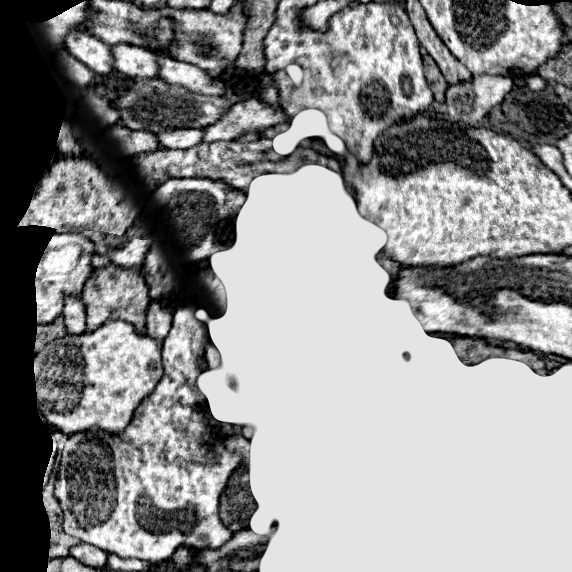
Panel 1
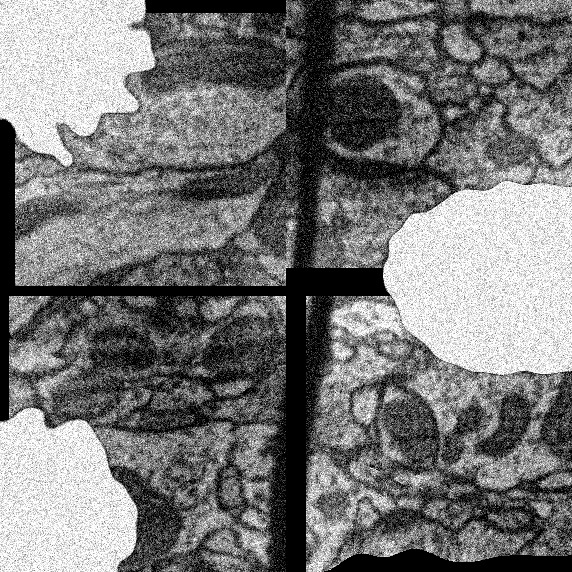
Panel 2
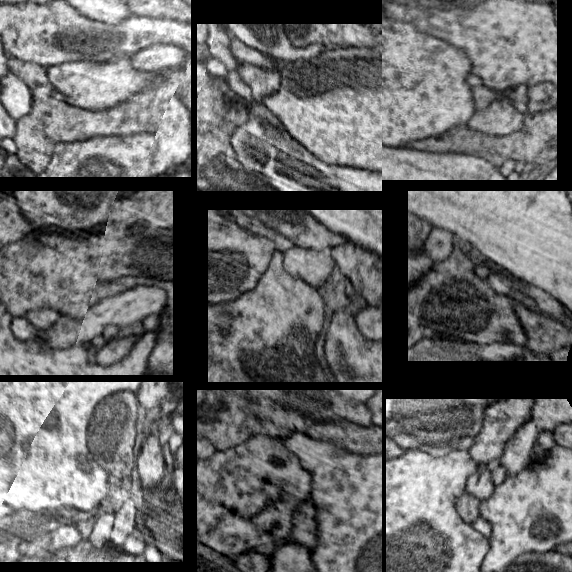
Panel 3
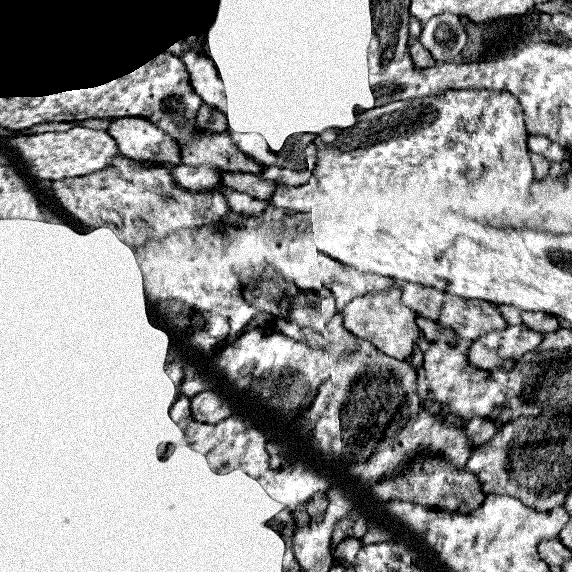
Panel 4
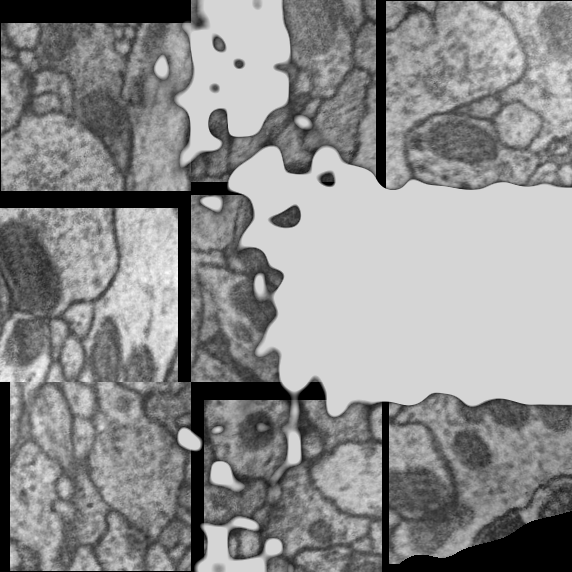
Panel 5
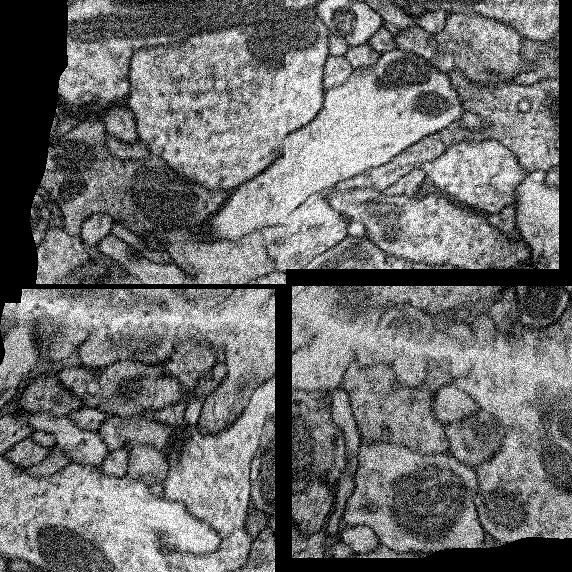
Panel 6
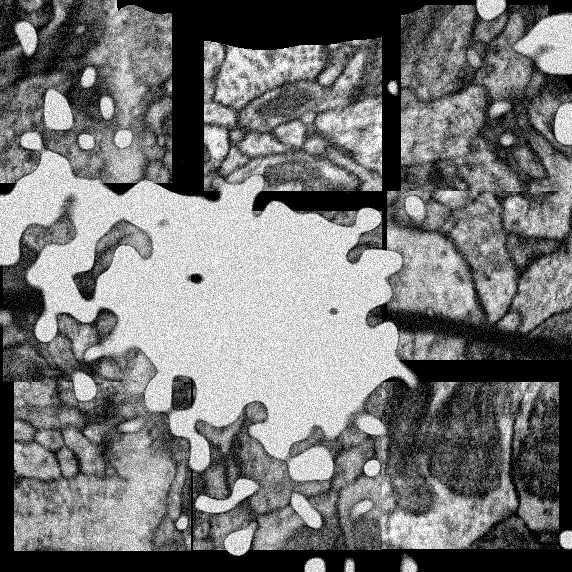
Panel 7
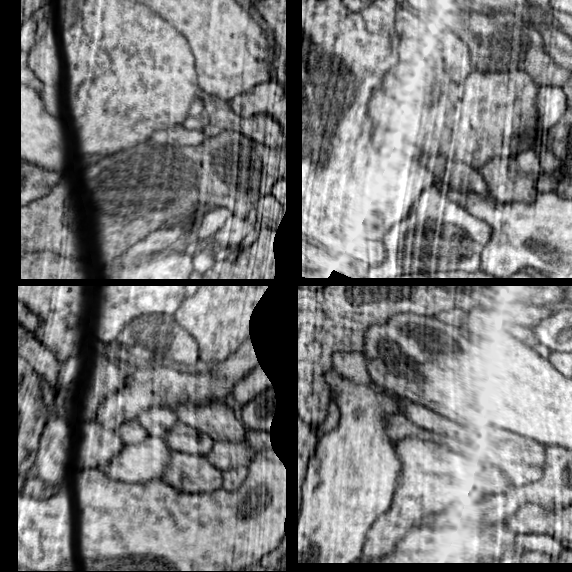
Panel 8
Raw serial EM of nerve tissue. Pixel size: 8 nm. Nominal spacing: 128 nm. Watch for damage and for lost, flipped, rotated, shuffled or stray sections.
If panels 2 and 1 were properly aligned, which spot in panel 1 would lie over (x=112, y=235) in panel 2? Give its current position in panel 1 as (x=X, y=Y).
(x=517, y=317)

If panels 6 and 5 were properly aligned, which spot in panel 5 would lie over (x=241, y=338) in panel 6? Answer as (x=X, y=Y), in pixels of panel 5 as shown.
(x=297, y=139)

